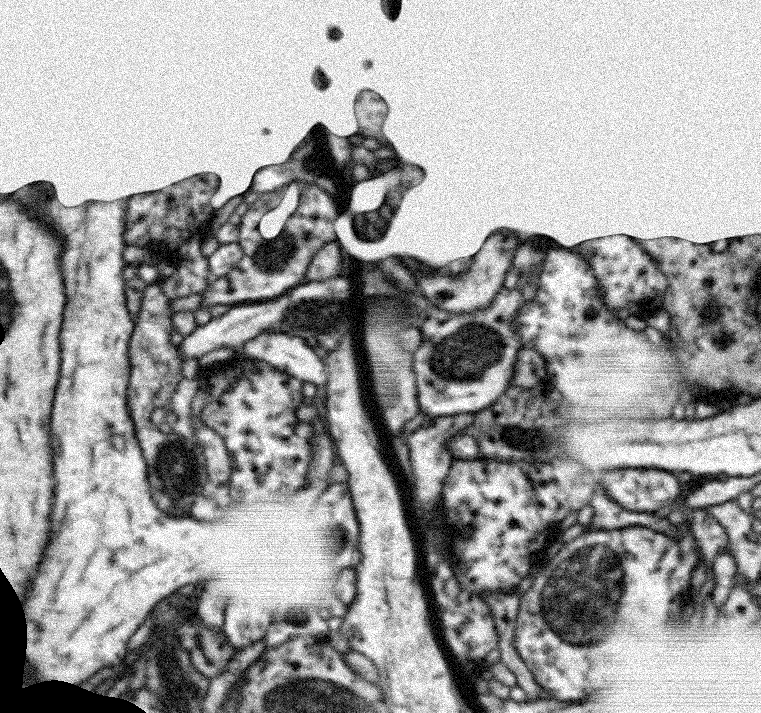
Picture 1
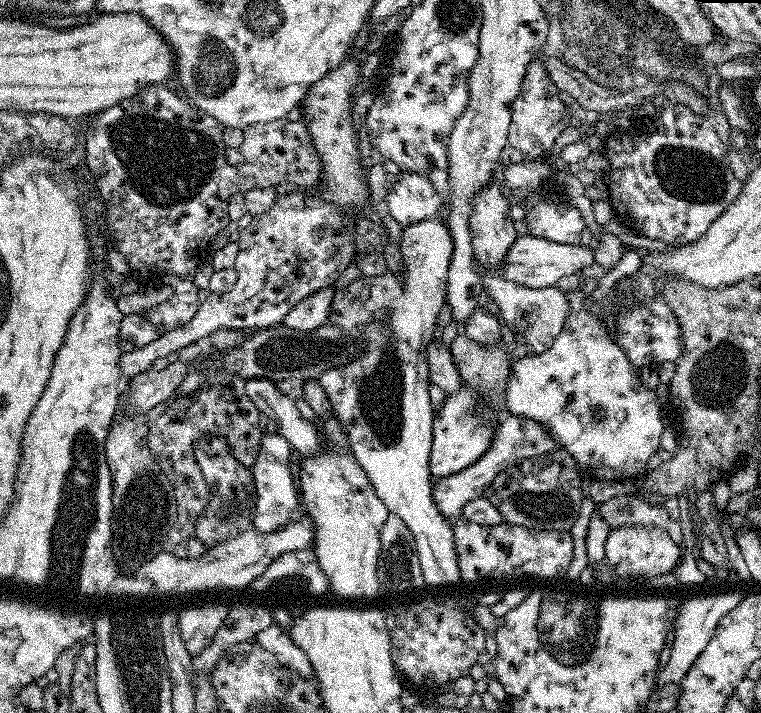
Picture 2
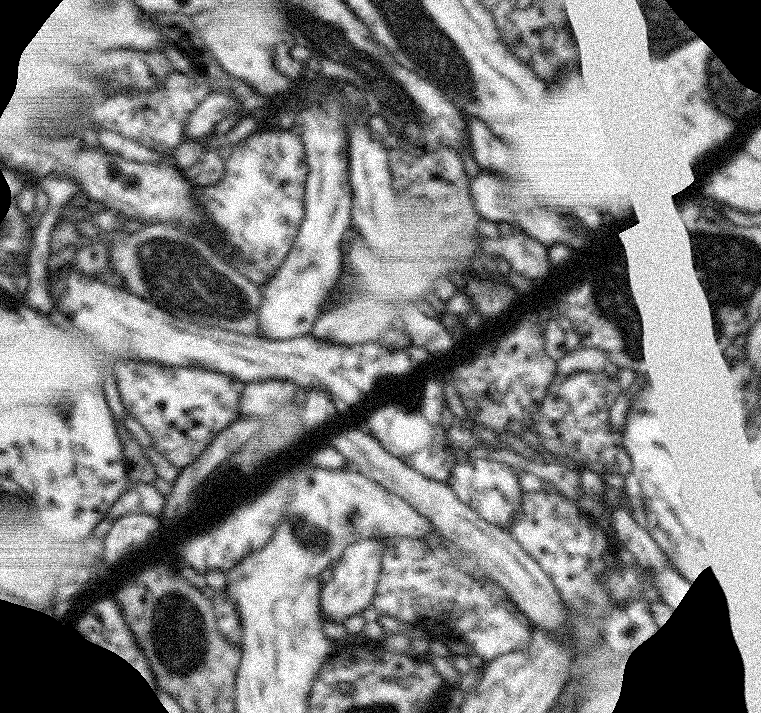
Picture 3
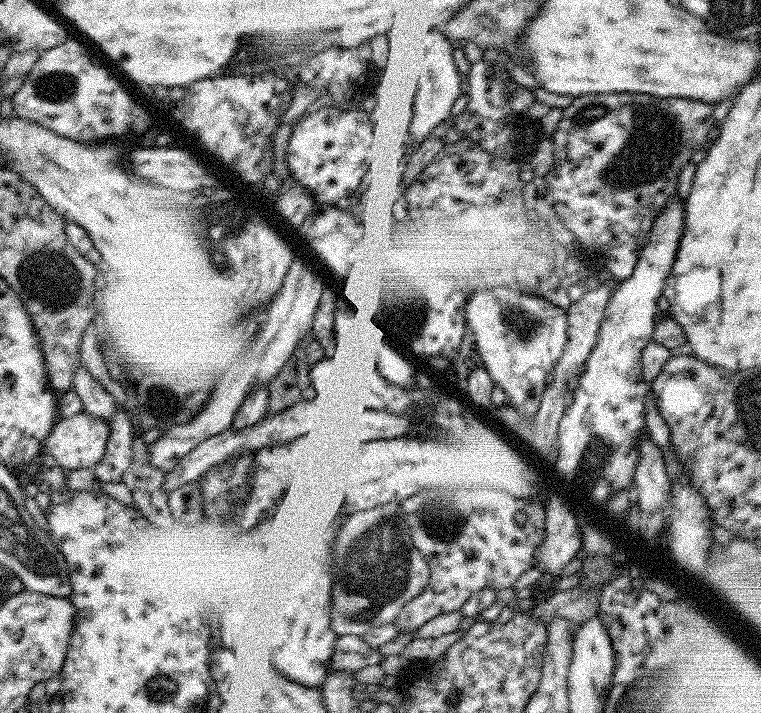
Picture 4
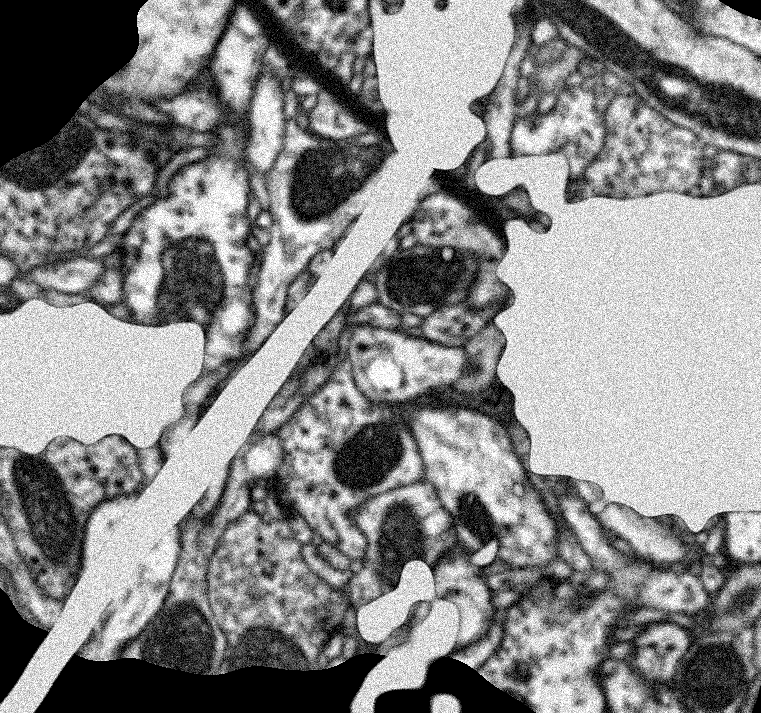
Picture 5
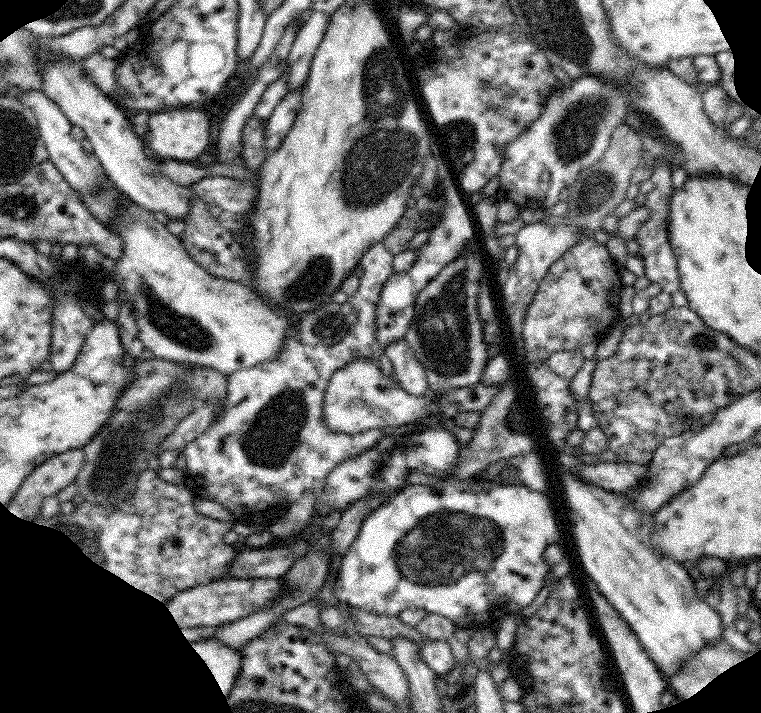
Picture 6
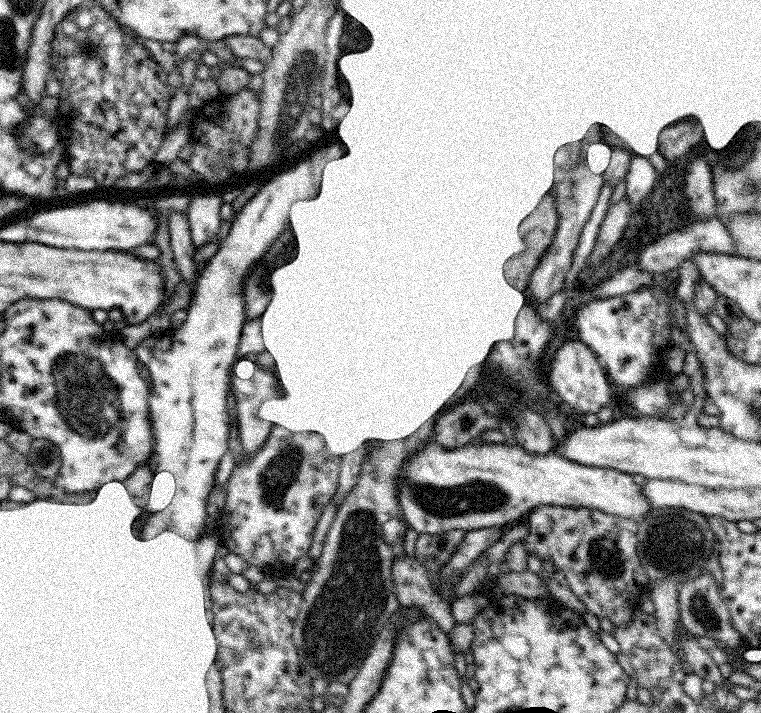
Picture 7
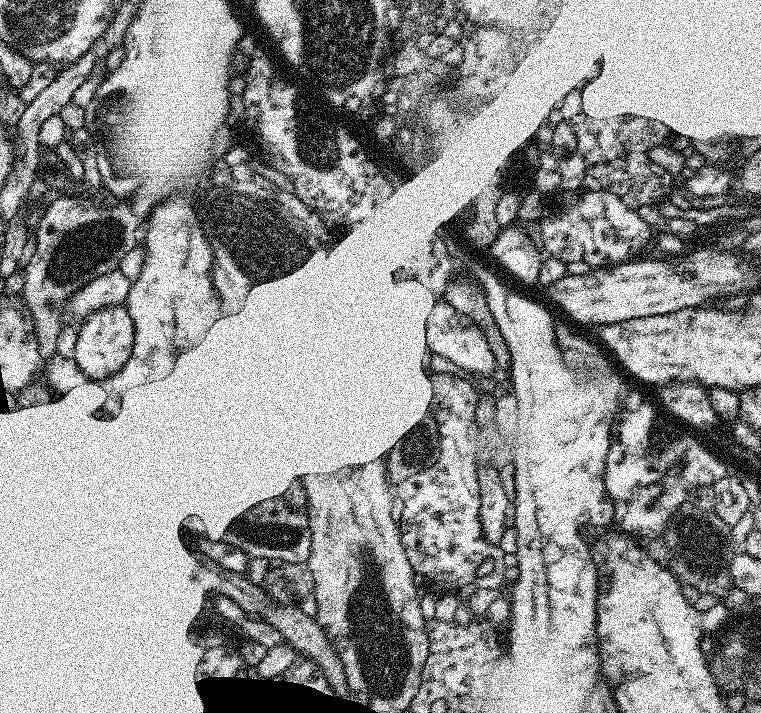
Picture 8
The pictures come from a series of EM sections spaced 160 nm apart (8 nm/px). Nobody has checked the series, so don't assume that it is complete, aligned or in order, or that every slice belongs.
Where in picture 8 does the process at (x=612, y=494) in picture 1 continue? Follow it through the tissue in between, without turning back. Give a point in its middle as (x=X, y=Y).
(x=107, y=340)

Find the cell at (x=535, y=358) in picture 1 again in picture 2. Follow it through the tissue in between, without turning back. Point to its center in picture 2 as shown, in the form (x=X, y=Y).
(x=514, y=439)

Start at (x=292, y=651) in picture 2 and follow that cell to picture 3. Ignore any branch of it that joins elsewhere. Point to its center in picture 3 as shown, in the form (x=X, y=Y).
(x=212, y=110)

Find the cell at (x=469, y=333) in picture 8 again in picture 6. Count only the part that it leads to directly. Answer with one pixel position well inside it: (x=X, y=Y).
(x=399, y=354)

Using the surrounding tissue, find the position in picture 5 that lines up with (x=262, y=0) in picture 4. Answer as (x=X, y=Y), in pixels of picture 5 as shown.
(x=682, y=38)

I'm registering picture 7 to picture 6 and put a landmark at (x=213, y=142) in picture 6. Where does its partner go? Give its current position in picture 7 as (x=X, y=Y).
(x=553, y=365)

